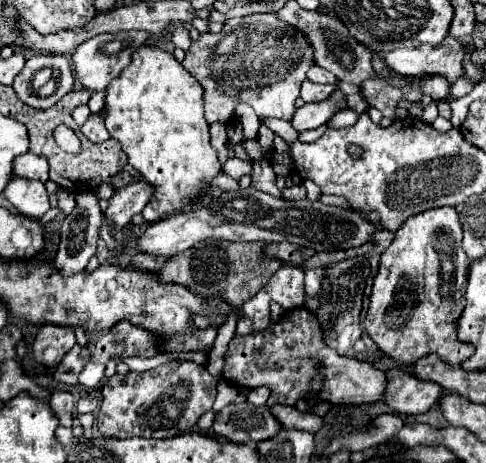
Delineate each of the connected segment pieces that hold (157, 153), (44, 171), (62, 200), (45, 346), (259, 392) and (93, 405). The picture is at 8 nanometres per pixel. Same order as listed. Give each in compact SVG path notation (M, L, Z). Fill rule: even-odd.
M140 47L132 57L132 63L108 85L106 95L106 129L120 141L128 163L142 175L142 179L154 187L150 201L146 203L142 215L148 223L160 221L168 215L192 209L196 201L210 195L212 179L222 173L222 163L218 161L218 151L210 143L208 123L204 119L202 107L202 87L200 83L184 71L184 67L174 59L174 55L158 47Z
M24 153L14 161L14 175L24 175L30 179L48 181L48 159L34 153Z
M60 189L58 191L58 207L62 209L64 215L70 215L70 205L76 205L74 203L74 193L70 193L66 189Z
M46 323L36 335L32 351L34 351L34 357L38 363L56 365L74 345L76 345L76 335L74 335L72 327Z
M258 387L258 389L252 389L246 399L248 399L252 405L264 405L264 403L268 401L268 395L270 395L268 387Z
M94 395L80 397L80 401L76 403L76 411L78 413L94 413L98 407L100 407L100 399L94 397Z

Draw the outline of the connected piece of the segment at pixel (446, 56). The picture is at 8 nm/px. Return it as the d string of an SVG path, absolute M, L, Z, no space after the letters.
M446 37L440 45L422 45L418 49L382 51L386 67L400 75L444 75L450 85L462 77L462 59L470 53L466 45L454 37Z

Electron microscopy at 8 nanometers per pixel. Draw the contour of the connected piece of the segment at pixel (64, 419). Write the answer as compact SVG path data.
M56 391L56 393L52 393L50 409L52 409L52 413L58 417L58 423L60 423L62 427L72 427L74 399L72 399L70 393L64 393L64 391Z

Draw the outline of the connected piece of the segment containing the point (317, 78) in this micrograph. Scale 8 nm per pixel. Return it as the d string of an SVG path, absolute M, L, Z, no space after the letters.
M314 65L314 67L308 71L308 79L314 81L314 83L330 83L330 85L334 85L334 83L338 81L332 73L324 71L324 69L318 67L318 65Z

